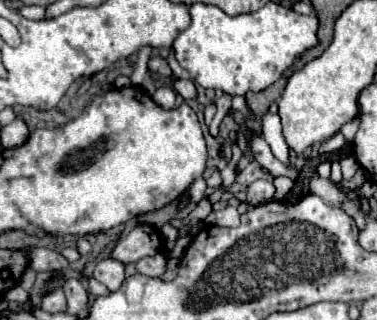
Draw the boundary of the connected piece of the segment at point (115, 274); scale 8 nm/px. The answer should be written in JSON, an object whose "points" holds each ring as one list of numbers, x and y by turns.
{"points":[[106,258,106,260,102,260,102,262,96,264,94,278,98,282,102,282,110,292,114,292,124,282,124,264,118,262,118,260,114,260,114,258]]}

